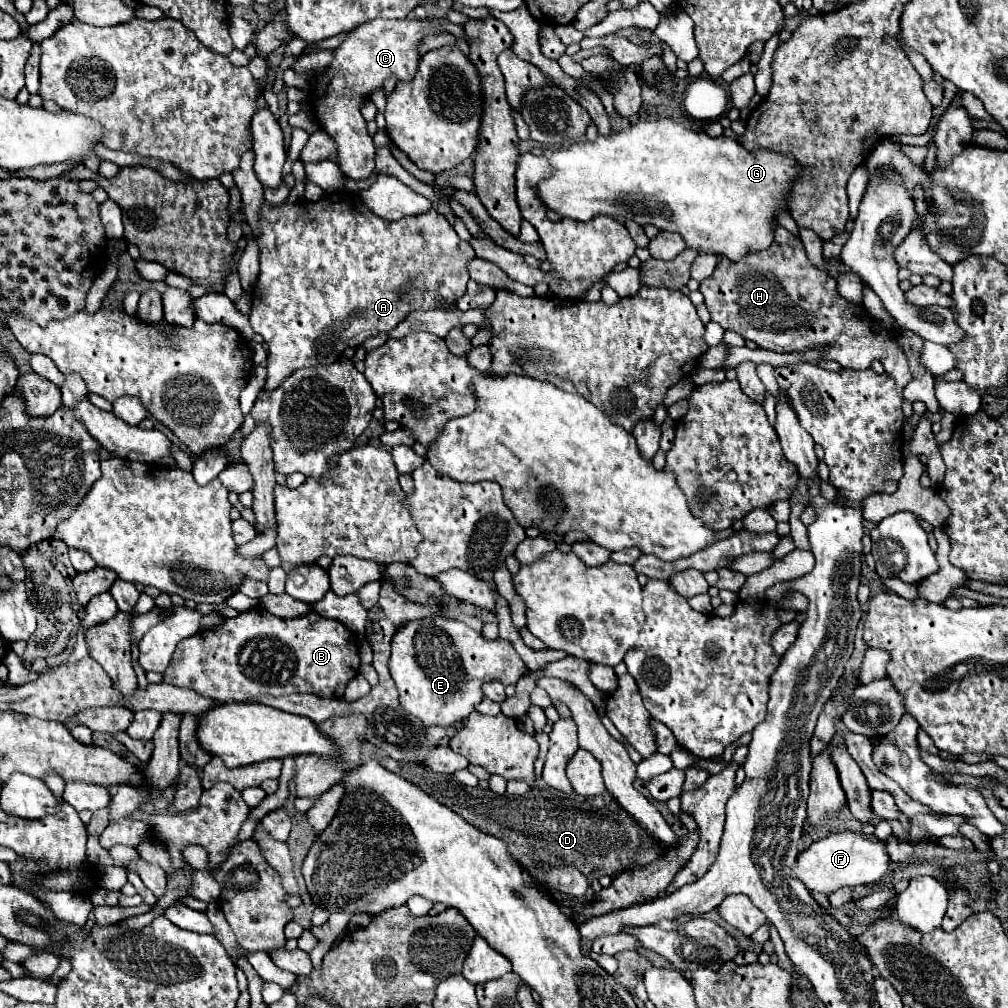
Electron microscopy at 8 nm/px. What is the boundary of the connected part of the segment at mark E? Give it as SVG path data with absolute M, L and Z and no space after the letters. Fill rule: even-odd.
M426 617L402 625L392 639L392 655L388 661L388 669L392 671L392 679L396 681L402 709L418 717L424 727L440 725L446 729L462 719L468 719L474 707L484 699L482 685L486 683L486 679L500 681L504 686L516 685L516 681L524 673L528 673L528 667L524 665L524 661L520 659L510 641L506 639L486 641L482 633L476 633L472 627L444 617Z

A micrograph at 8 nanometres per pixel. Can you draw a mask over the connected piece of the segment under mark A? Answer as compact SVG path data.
M336 191L336 193L326 193L320 201L310 203L310 201L298 201L294 205L278 205L272 207L268 203L262 205L260 211L262 217L262 235L258 239L260 245L260 275L258 281L252 289L252 313L250 313L250 323L254 333L262 335L264 341L268 343L268 379L266 379L266 387L278 387L278 383L282 383L282 379L286 375L290 375L296 369L302 367L316 367L316 365L330 365L334 361L338 361L344 353L346 347L356 347L360 343L364 343L370 335L376 335L380 331L392 331L400 321L406 319L408 313L412 311L420 311L420 309L434 309L438 299L448 299L450 303L454 303L454 299L458 299L458 295L466 293L466 283L468 283L468 263L470 259L476 257L474 249L464 243L454 227L446 221L444 215L436 213L436 211L428 211L426 215L414 215L410 219L400 219L400 221L384 221L378 219L366 205L360 203L356 193L350 191Z

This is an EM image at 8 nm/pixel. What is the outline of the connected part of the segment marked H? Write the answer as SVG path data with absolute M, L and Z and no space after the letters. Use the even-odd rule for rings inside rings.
M774 223L774 241L768 249L744 255L738 263L728 257L720 257L716 271L700 283L700 293L704 295L712 321L724 329L736 331L746 341L754 341L762 349L778 353L822 349L824 361L838 361L846 369L868 369L872 361L880 361L886 375L896 381L898 391L902 391L912 379L908 357L898 343L898 335L874 319L860 303L844 299L836 289L836 279L810 263L800 237L792 235L778 223Z

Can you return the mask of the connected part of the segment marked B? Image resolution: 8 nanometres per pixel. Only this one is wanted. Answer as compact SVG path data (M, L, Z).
M256 607L240 613L234 619L226 619L220 627L212 627L192 635L178 643L170 667L164 671L164 681L176 687L194 689L210 699L234 701L248 699L250 695L270 693L270 695L292 695L292 693L314 693L318 697L340 699L346 683L354 679L360 669L358 641L354 633L342 623L320 617L318 613L308 613L296 619L280 619L270 615L264 607Z

